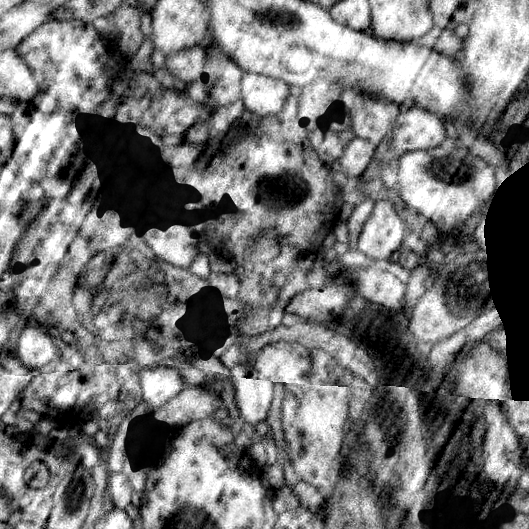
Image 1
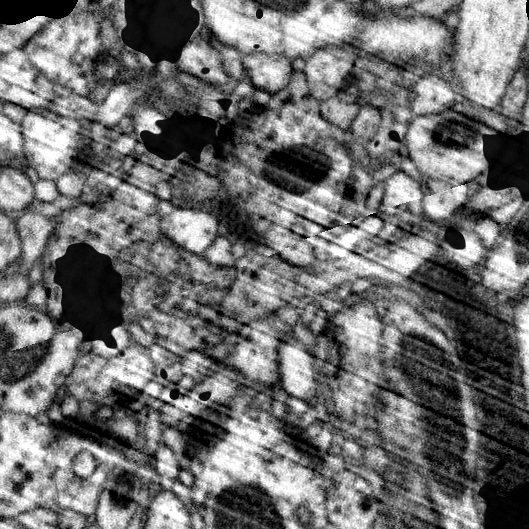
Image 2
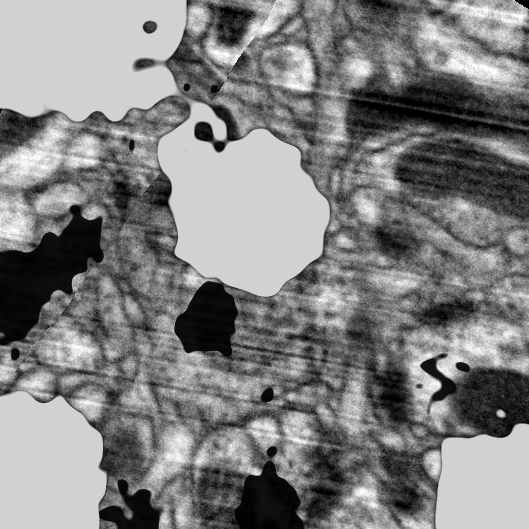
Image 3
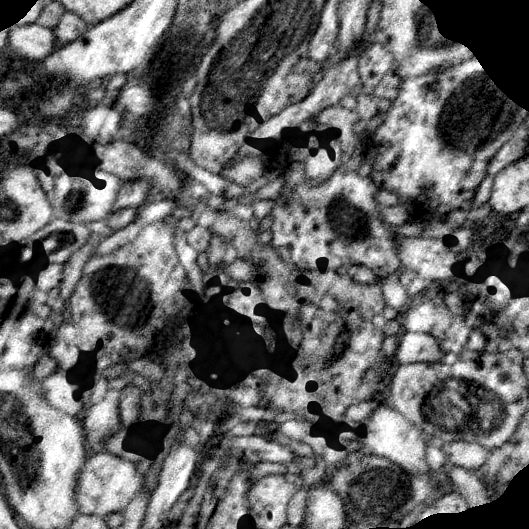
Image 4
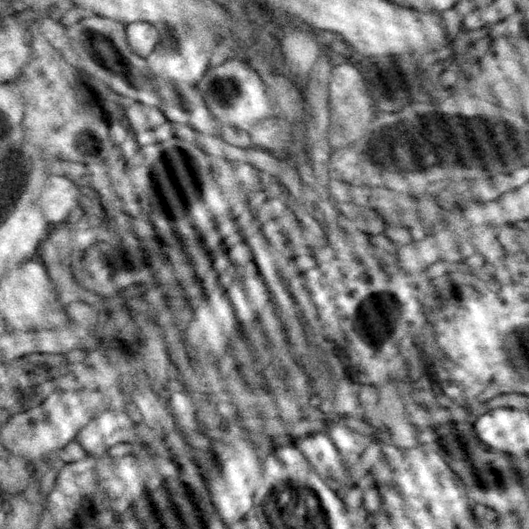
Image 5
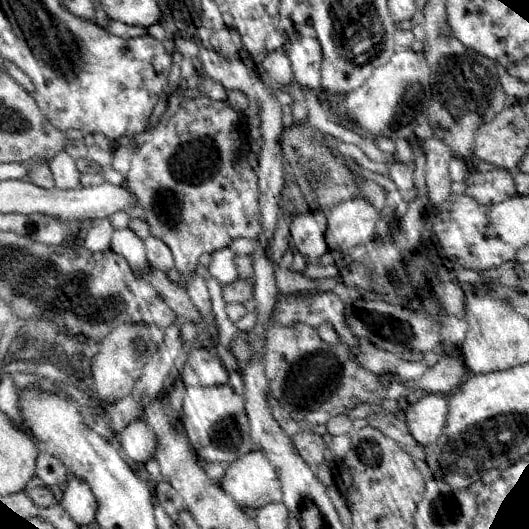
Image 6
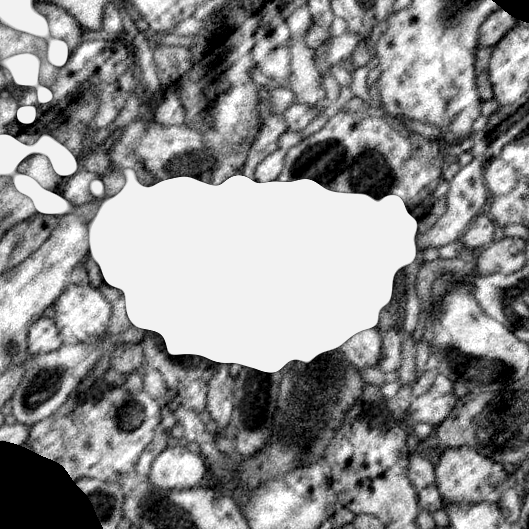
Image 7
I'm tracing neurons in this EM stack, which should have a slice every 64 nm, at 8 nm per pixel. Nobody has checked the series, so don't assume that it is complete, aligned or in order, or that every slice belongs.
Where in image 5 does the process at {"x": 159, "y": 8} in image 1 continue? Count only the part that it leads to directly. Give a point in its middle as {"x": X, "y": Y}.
{"x": 22, "y": 296}

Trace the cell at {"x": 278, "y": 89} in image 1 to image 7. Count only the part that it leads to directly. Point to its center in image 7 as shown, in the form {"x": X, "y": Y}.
{"x": 178, "y": 468}

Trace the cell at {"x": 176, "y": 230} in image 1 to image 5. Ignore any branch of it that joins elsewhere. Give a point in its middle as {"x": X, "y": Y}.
{"x": 210, "y": 328}

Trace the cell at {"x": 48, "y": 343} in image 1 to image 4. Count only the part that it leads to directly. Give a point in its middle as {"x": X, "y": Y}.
{"x": 412, "y": 347}

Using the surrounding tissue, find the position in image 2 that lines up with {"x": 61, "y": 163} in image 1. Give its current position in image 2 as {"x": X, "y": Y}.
{"x": 75, "y": 162}

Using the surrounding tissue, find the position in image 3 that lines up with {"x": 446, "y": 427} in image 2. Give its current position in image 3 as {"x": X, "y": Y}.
{"x": 500, "y": 179}

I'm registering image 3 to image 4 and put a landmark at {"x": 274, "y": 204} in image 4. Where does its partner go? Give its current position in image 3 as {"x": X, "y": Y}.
{"x": 349, "y": 250}

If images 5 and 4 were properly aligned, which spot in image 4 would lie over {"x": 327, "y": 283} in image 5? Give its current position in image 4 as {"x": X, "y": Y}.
{"x": 291, "y": 238}

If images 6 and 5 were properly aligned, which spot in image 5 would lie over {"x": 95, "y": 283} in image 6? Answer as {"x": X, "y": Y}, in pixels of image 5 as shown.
{"x": 409, "y": 164}

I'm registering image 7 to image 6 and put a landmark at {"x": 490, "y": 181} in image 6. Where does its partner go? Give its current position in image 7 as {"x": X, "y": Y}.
{"x": 424, "y": 467}

